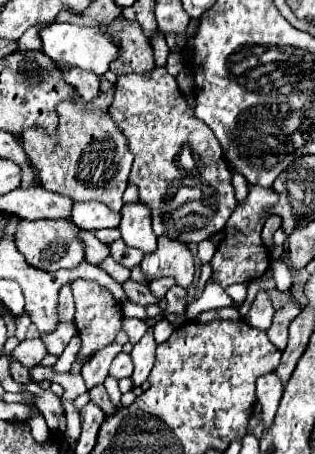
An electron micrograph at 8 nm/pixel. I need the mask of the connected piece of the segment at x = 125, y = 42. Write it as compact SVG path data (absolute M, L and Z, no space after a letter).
M116 19L108 27L110 27L110 33L120 41L120 57L110 63L112 73L142 75L154 69L152 47L148 43L148 37L142 33L140 25L134 25L126 19Z

